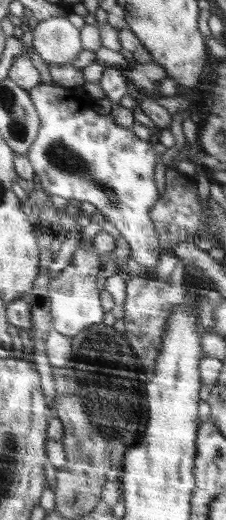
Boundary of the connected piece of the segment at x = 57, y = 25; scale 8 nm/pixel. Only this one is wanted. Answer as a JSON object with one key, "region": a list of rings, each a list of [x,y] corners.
{"region":[[[51,17],[41,21],[35,31],[34,47],[49,67],[73,64],[81,53],[87,52],[82,31],[68,17]]]}

